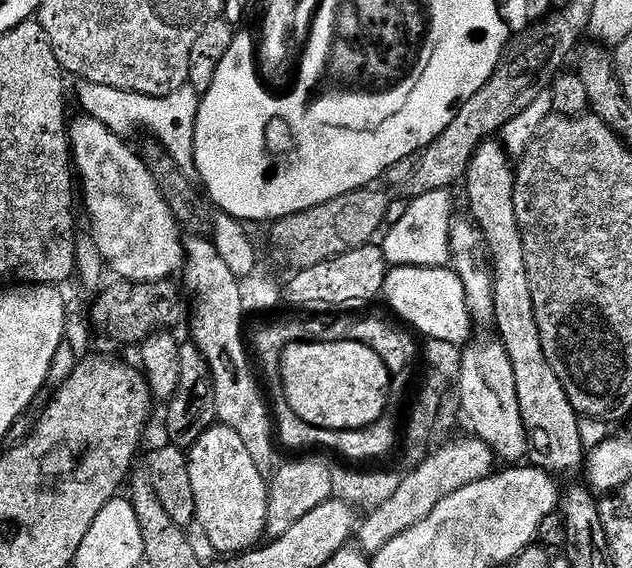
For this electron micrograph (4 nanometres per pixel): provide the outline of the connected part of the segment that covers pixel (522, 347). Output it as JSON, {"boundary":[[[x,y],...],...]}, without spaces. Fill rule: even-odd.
{"boundary":[[[491,138],[485,140],[476,150],[472,162],[468,166],[466,175],[464,177],[464,185],[466,184],[466,200],[470,203],[469,215],[472,217],[475,224],[478,225],[482,239],[484,241],[485,251],[488,253],[489,263],[492,265],[492,275],[494,277],[494,322],[493,327],[498,328],[496,333],[497,339],[506,348],[508,358],[512,362],[512,374],[516,378],[516,398],[520,402],[520,418],[524,422],[524,434],[526,435],[526,446],[528,449],[528,460],[533,467],[542,468],[545,472],[551,474],[559,474],[558,472],[566,472],[569,468],[581,469],[584,464],[584,449],[580,440],[580,431],[578,427],[579,415],[574,411],[572,402],[568,402],[568,394],[564,390],[564,386],[560,382],[560,378],[556,378],[556,370],[552,370],[552,366],[548,362],[548,358],[544,354],[544,346],[540,342],[540,330],[536,326],[536,310],[532,310],[532,286],[528,286],[528,270],[524,266],[524,242],[522,235],[518,232],[518,223],[516,222],[516,206],[514,205],[514,173],[515,169],[512,167],[512,160],[508,157],[507,149],[503,148],[497,139]]]}

